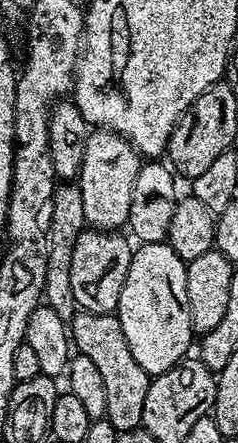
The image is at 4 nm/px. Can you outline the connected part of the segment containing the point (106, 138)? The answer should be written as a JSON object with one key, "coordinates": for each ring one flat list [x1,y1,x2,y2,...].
{"coordinates":[[92,130,88,134,85,141,85,157,81,157,77,186,81,189,81,205,85,205,85,217,92,228,114,231,126,224,129,217,129,201,133,201,133,189,137,185,140,166,139,152,118,130]]}

